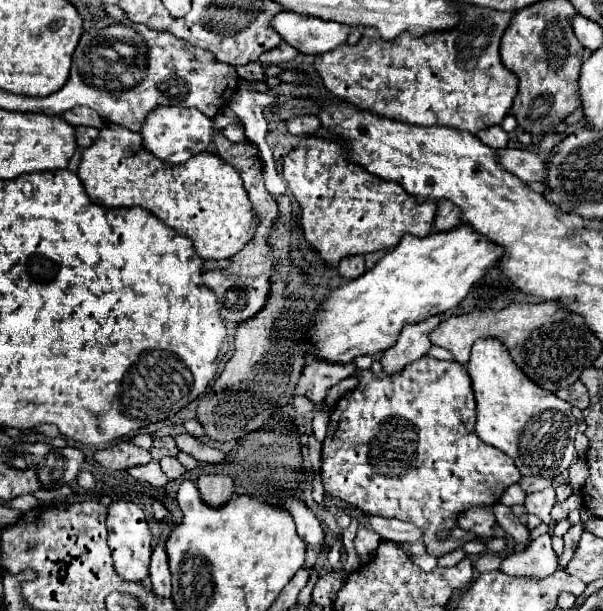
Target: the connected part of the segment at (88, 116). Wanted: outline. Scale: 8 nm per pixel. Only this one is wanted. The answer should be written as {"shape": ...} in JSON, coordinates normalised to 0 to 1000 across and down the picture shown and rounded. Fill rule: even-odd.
{"shape":[[[124,173],[111,183],[101,187],[101,193],[108,200],[114,200],[118,206],[154,206],[154,209],[167,209],[171,200],[164,193],[164,187],[151,177],[138,177],[138,173]]]}

